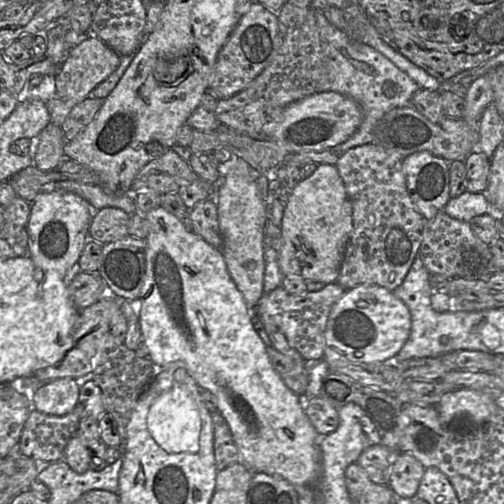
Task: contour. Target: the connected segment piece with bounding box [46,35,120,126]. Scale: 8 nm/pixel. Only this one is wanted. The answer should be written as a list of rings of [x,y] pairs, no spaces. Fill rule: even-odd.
[[[94,35],[74,47],[59,67],[55,75],[54,96],[46,103],[51,123],[62,126],[72,108],[89,97],[93,89],[117,69],[119,63],[120,55]]]

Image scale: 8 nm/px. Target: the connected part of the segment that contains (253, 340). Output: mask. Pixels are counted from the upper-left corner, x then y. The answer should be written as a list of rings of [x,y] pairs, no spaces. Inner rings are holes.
[[[162,206],[148,211],[144,219],[149,224],[149,232],[145,241],[145,274],[138,297],[139,324],[141,342],[147,347],[149,359],[157,369],[169,369],[175,362],[184,362],[187,365],[189,376],[197,386],[209,391],[215,399],[218,412],[228,424],[234,442],[240,453],[241,462],[254,473],[265,473],[281,477],[296,487],[313,486],[321,473],[321,436],[318,434],[304,411],[304,398],[297,396],[290,390],[278,375],[267,354],[267,348],[252,324],[254,315],[252,309],[245,302],[242,294],[233,282],[221,249],[207,243],[202,237],[189,231],[176,216],[166,211]]]

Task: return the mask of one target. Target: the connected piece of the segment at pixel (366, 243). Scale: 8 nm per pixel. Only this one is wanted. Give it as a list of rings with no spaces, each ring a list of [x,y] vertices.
[[[370,143],[342,153],[336,167],[352,205],[353,221],[337,283],[346,291],[358,285],[378,285],[393,291],[419,256],[425,221],[407,191],[402,160]]]

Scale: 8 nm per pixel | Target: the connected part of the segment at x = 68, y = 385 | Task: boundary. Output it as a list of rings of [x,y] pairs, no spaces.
[[[71,378],[44,383],[32,397],[32,409],[48,415],[66,415],[74,410],[79,390],[80,384]]]

